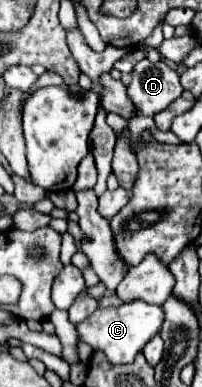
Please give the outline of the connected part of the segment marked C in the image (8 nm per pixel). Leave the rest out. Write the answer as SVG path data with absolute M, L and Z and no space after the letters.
M143 301L123 303L121 307L101 309L97 307L93 315L89 315L85 321L77 323L77 333L83 343L87 343L93 351L103 351L109 363L113 365L125 365L135 359L135 355L145 347L145 343L159 333L163 323L163 311L159 305L149 305Z

